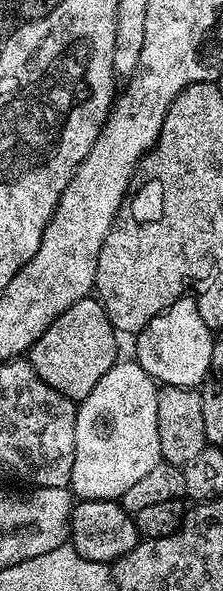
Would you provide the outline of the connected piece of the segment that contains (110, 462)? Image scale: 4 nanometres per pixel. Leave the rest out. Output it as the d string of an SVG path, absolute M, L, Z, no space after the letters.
M117 361L93 385L93 393L78 404L75 413L75 452L69 490L84 499L122 500L125 489L141 481L161 461L157 433L157 397L160 388L134 361Z

